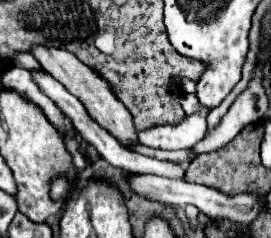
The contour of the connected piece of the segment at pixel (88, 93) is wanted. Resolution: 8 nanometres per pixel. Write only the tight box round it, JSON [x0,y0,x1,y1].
[30,46,138,148]

